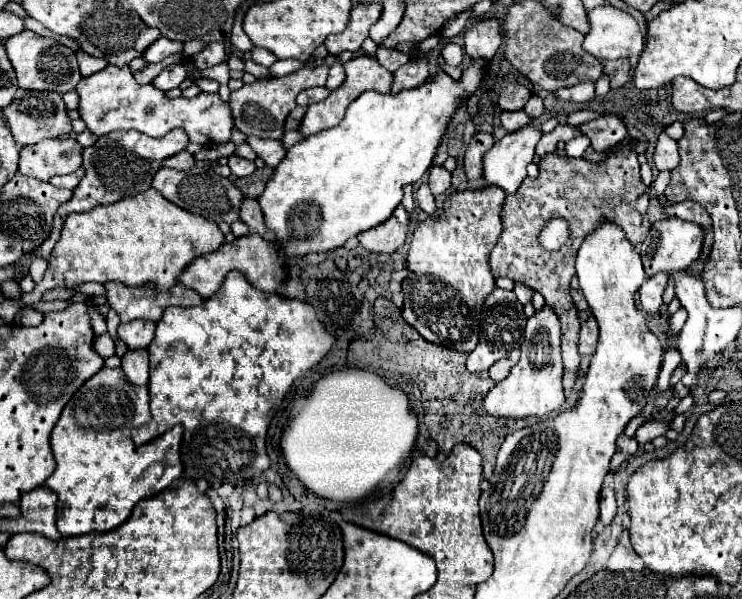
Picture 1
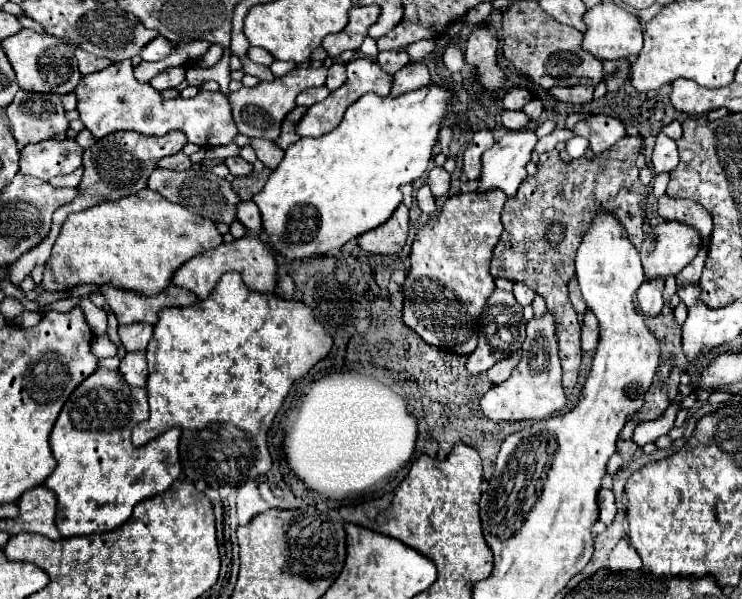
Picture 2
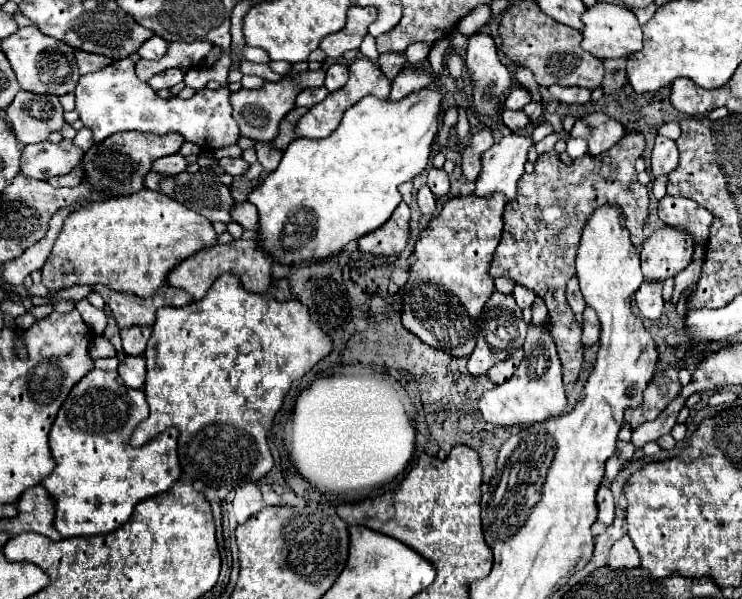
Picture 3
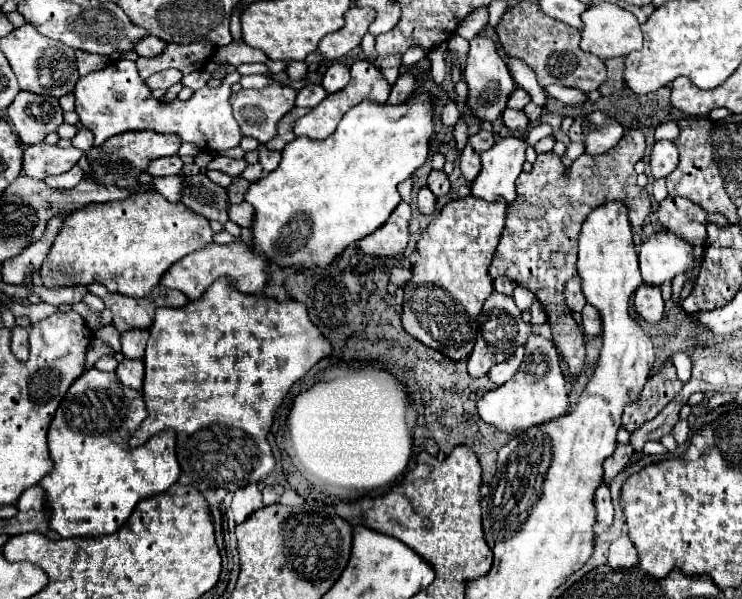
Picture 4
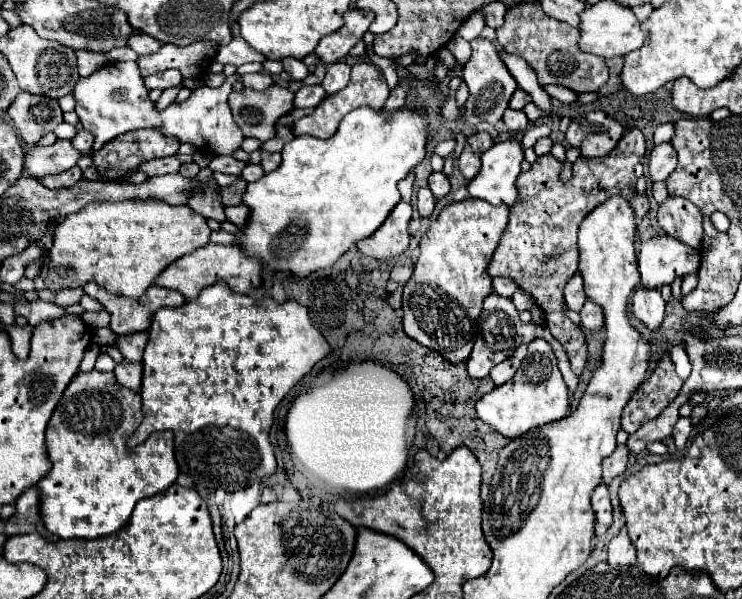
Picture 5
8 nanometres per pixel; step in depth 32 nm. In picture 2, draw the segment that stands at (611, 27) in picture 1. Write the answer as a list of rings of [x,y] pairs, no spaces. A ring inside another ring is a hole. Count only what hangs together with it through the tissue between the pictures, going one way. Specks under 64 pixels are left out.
[[[604,2],[604,4],[598,4],[596,8],[590,8],[584,14],[584,22],[588,24],[588,30],[584,34],[582,48],[586,52],[590,52],[592,56],[596,56],[598,60],[618,60],[618,58],[636,56],[642,48],[642,26],[640,26],[640,22],[636,20],[634,14],[626,12],[624,8],[620,8],[612,2]]]

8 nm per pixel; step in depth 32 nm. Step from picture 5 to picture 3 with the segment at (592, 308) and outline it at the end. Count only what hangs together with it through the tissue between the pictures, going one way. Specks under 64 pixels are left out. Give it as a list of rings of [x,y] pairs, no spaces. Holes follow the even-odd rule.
[[[586,308],[582,318],[584,318],[582,320],[582,344],[584,344],[584,348],[588,348],[588,346],[594,346],[598,342],[600,322],[596,320],[596,314],[592,312],[592,308]]]

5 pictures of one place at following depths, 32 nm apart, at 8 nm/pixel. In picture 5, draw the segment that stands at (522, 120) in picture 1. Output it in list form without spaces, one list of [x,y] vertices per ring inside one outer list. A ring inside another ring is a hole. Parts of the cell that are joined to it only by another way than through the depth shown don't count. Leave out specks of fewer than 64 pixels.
[[[508,108],[508,110],[504,112],[502,120],[504,120],[504,124],[506,124],[506,128],[508,128],[510,132],[524,132],[526,126],[528,126],[528,118],[524,116],[522,110],[512,110],[512,108]]]

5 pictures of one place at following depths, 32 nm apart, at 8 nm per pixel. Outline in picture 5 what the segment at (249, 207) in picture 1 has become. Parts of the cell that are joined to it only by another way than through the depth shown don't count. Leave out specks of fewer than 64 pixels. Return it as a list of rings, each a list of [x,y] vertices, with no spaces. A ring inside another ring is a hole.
[[[238,204],[238,206],[230,206],[230,208],[226,208],[226,218],[230,220],[230,222],[234,222],[236,226],[246,226],[246,222],[248,222],[248,214],[250,214],[250,210],[248,210],[248,206],[246,204]]]

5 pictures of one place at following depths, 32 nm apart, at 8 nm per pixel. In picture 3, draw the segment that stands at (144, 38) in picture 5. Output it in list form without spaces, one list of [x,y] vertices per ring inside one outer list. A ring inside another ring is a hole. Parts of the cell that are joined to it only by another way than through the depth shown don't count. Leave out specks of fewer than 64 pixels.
[[[154,36],[152,40],[146,40],[142,46],[140,46],[140,58],[146,58],[146,60],[160,60],[164,54],[168,52],[168,42],[160,36]]]

